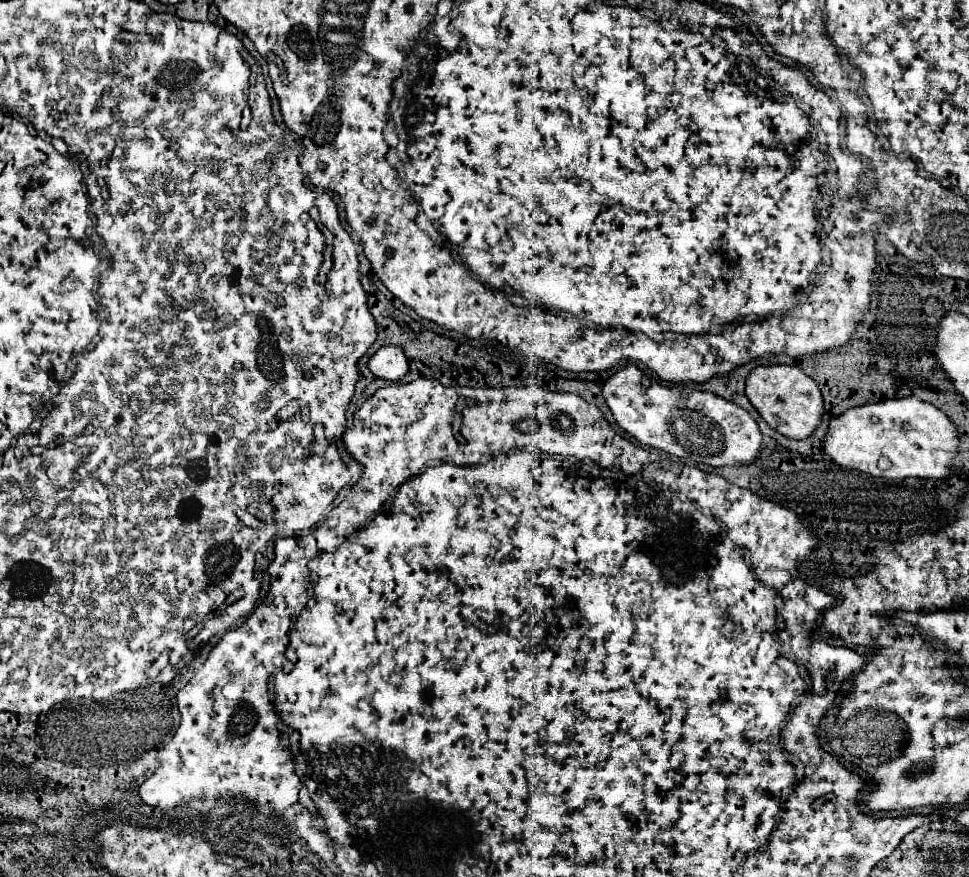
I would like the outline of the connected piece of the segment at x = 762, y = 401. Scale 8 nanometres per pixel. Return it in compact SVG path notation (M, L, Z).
M771 365L753 369L747 377L745 395L769 427L791 439L807 439L813 435L813 431L821 425L825 413L817 383L797 365Z

